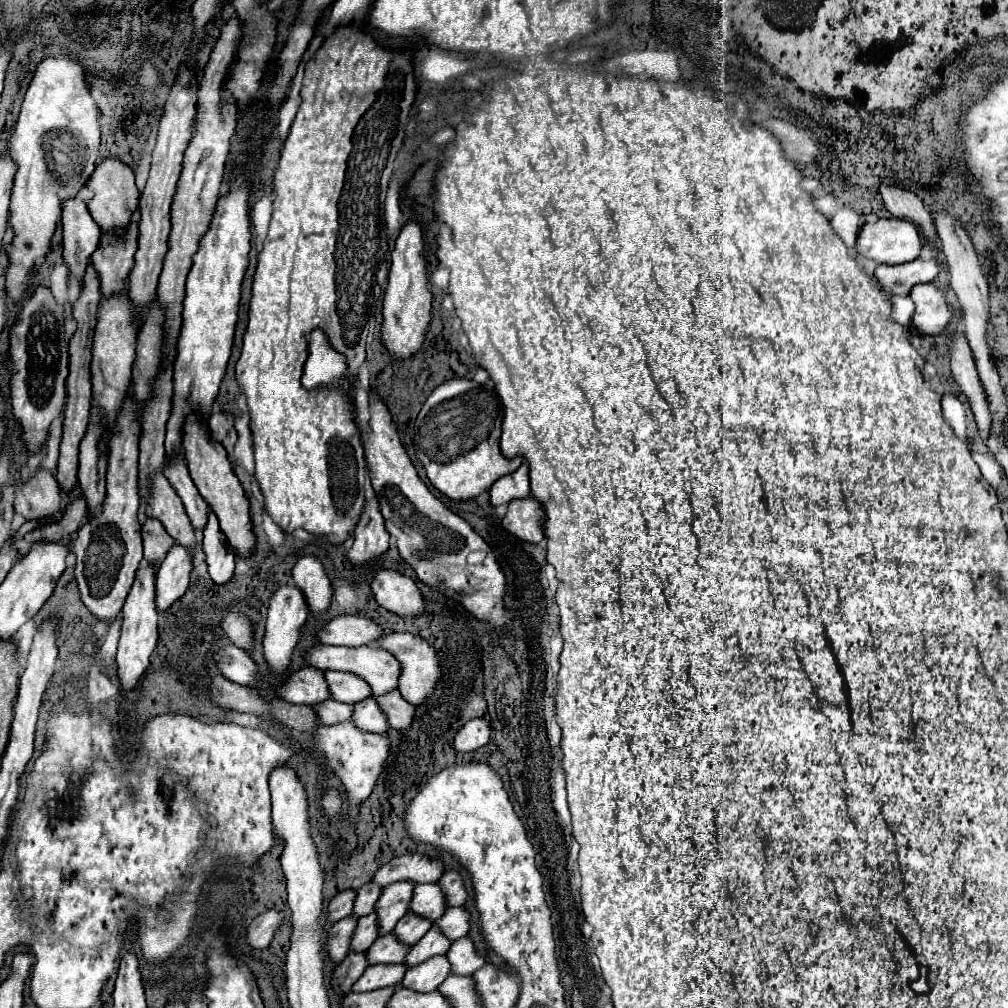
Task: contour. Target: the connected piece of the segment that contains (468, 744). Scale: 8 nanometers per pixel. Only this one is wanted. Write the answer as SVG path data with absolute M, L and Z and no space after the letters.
M469 720L453 738L453 748L457 752L475 752L477 748L485 746L491 738L489 724L481 720Z

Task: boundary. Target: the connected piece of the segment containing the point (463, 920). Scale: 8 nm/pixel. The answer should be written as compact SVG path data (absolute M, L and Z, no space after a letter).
M447 908L445 916L441 916L441 920L435 920L435 924L445 932L445 936L449 936L451 940L459 940L469 934L469 920L471 920L469 910Z

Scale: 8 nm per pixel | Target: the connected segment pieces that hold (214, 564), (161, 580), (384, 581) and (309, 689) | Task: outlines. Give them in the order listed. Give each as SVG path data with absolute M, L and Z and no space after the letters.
M209 514L209 524L203 530L203 550L207 556L209 576L215 584L227 584L233 578L235 570L235 554L227 546L225 534L219 528L219 522L213 514Z
M175 544L173 552L163 560L163 564L157 570L155 580L155 604L157 610L163 614L173 606L175 600L179 600L191 582L191 568L189 568L189 552Z
M381 570L373 578L371 588L377 604L397 616L421 616L425 610L425 600L409 576Z
M311 666L291 674L287 682L277 688L277 692L283 700L291 704L309 704L309 706L321 704L331 698L325 674Z

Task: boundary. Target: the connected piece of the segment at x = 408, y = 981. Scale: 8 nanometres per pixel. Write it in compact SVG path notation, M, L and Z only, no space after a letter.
M445 954L441 956L433 956L429 960L425 960L423 964L417 964L413 968L409 968L409 972L403 978L403 988L411 988L417 992L431 992L437 990L439 984L451 974L449 968L449 960Z

